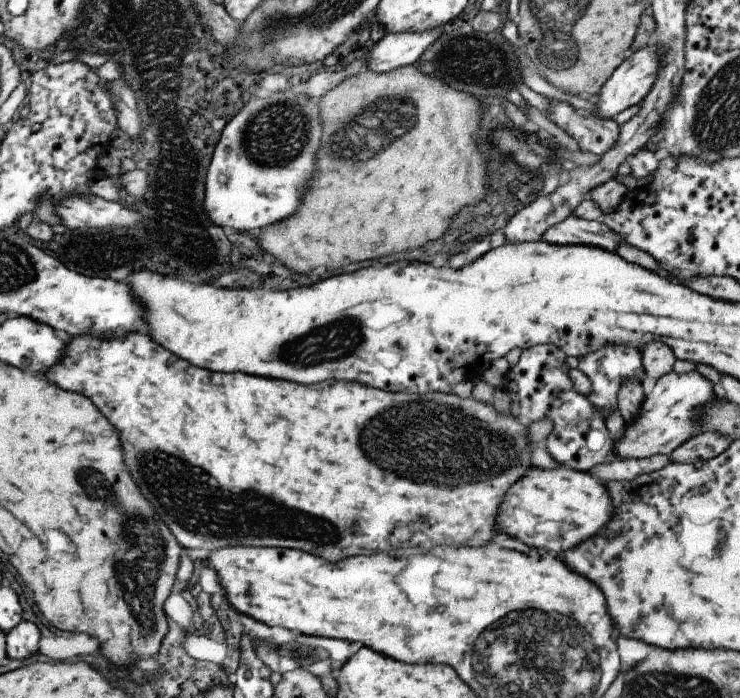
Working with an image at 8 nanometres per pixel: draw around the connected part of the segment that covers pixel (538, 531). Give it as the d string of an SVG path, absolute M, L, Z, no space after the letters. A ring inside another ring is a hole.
M530 467L502 497L496 528L502 534L522 540L534 548L548 548L552 552L562 552L574 546L574 542L584 542L594 536L613 515L613 504L608 488L601 481L592 478L589 472L575 471L566 467L543 469Z

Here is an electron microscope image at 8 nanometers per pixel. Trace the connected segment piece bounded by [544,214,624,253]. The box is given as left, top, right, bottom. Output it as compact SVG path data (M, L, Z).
M570 215L564 222L558 223L557 225L551 226L546 229L544 234L544 240L553 245L586 245L615 253L615 250L620 243L624 242L623 238L610 227L607 227L602 221L587 221L584 219L577 218L576 216Z

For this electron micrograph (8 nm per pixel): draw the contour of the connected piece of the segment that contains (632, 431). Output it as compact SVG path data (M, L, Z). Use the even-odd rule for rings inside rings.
M697 370L687 374L677 374L674 371L659 378L654 388L644 397L638 416L630 423L619 439L614 440L613 448L618 459L645 459L654 455L670 455L681 444L689 440L700 430L699 422L703 418L706 405L711 405L719 393L718 387L703 377Z

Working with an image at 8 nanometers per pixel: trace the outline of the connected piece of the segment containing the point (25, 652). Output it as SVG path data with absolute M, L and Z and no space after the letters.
M22 621L6 633L7 656L16 660L26 660L39 652L40 630L30 621Z

